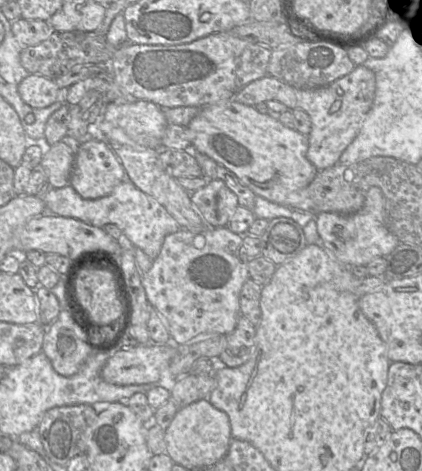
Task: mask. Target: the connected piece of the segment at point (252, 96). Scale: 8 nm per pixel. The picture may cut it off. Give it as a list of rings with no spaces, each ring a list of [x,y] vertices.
[[[362,64],[331,84],[309,89],[293,87],[267,74],[241,88],[232,100],[249,106],[275,100],[286,105],[290,110],[297,108],[304,110],[310,116],[312,123],[308,134],[309,146],[306,157],[320,171],[337,164],[343,151],[355,139],[371,109],[375,89],[374,72]]]

